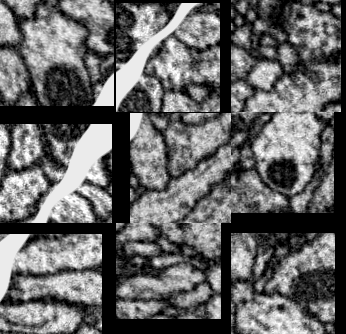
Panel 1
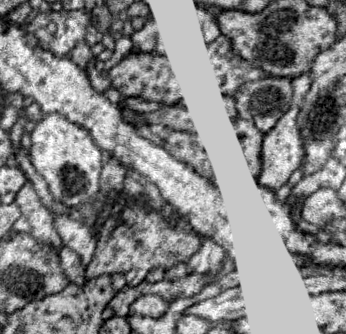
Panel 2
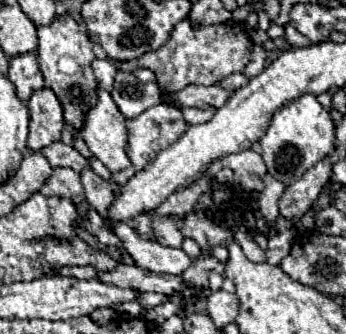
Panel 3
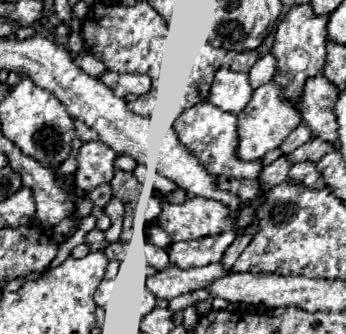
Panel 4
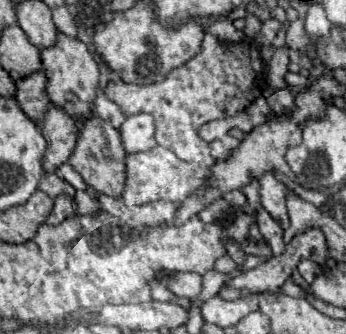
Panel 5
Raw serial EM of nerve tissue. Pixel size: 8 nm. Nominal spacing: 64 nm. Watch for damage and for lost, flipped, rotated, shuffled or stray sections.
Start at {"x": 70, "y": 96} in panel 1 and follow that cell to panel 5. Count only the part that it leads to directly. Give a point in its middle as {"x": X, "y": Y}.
{"x": 74, "y": 76}

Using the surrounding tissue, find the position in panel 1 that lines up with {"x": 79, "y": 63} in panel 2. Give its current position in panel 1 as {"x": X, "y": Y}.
{"x": 295, "y": 60}

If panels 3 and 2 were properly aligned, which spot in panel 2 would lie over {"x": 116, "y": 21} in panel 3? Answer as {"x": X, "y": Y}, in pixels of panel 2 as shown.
{"x": 296, "y": 33}

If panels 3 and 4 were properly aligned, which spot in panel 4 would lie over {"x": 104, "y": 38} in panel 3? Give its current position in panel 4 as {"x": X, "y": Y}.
{"x": 263, "y": 34}

